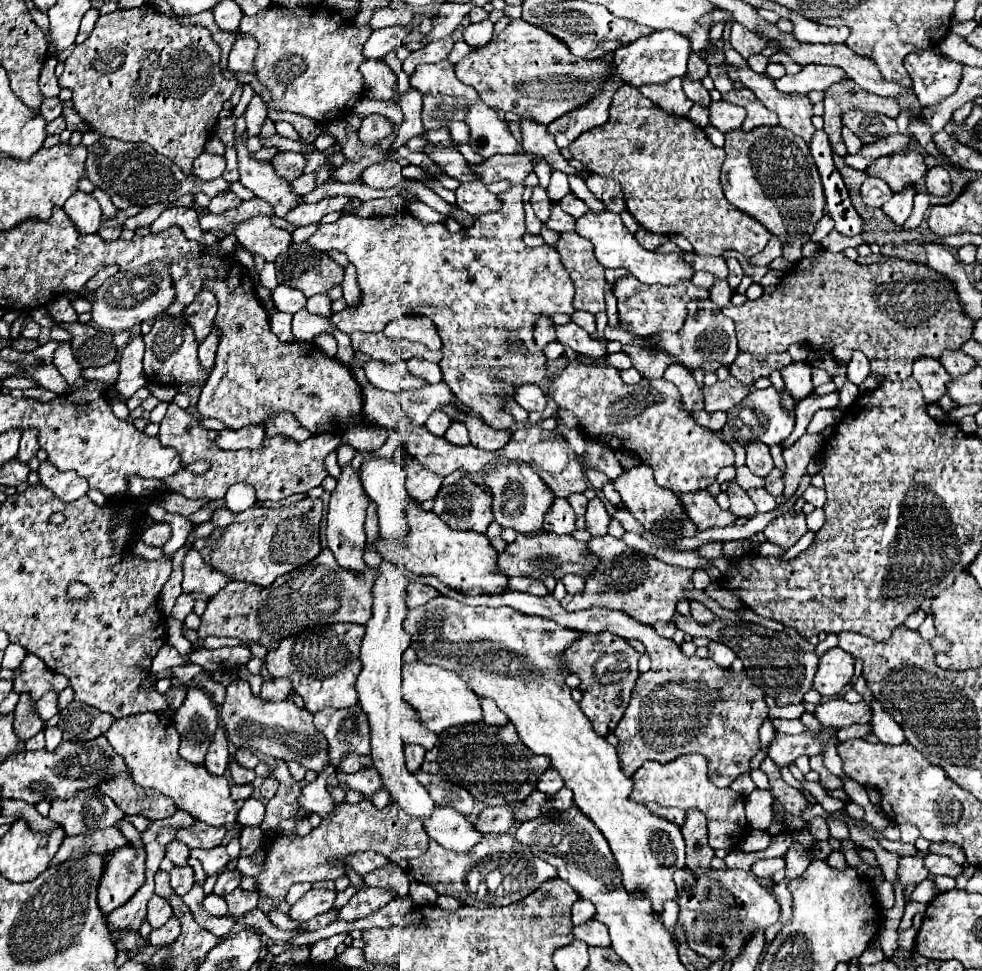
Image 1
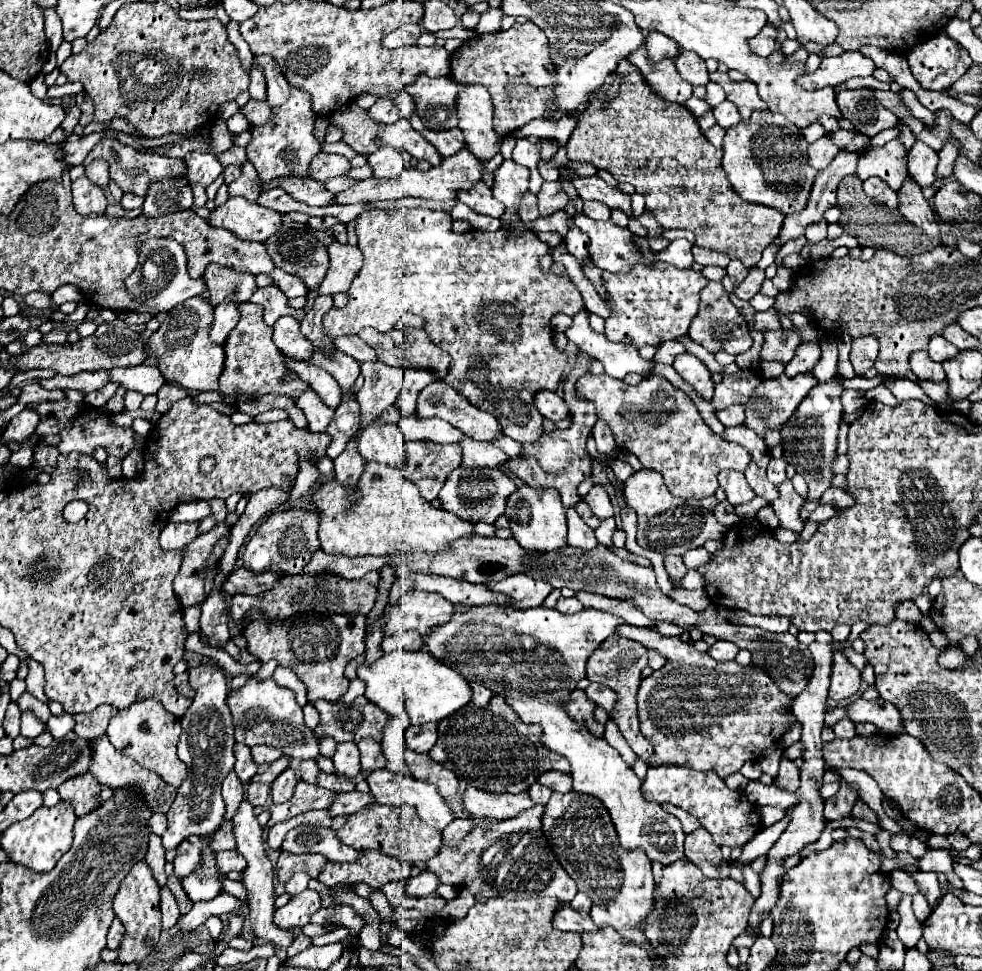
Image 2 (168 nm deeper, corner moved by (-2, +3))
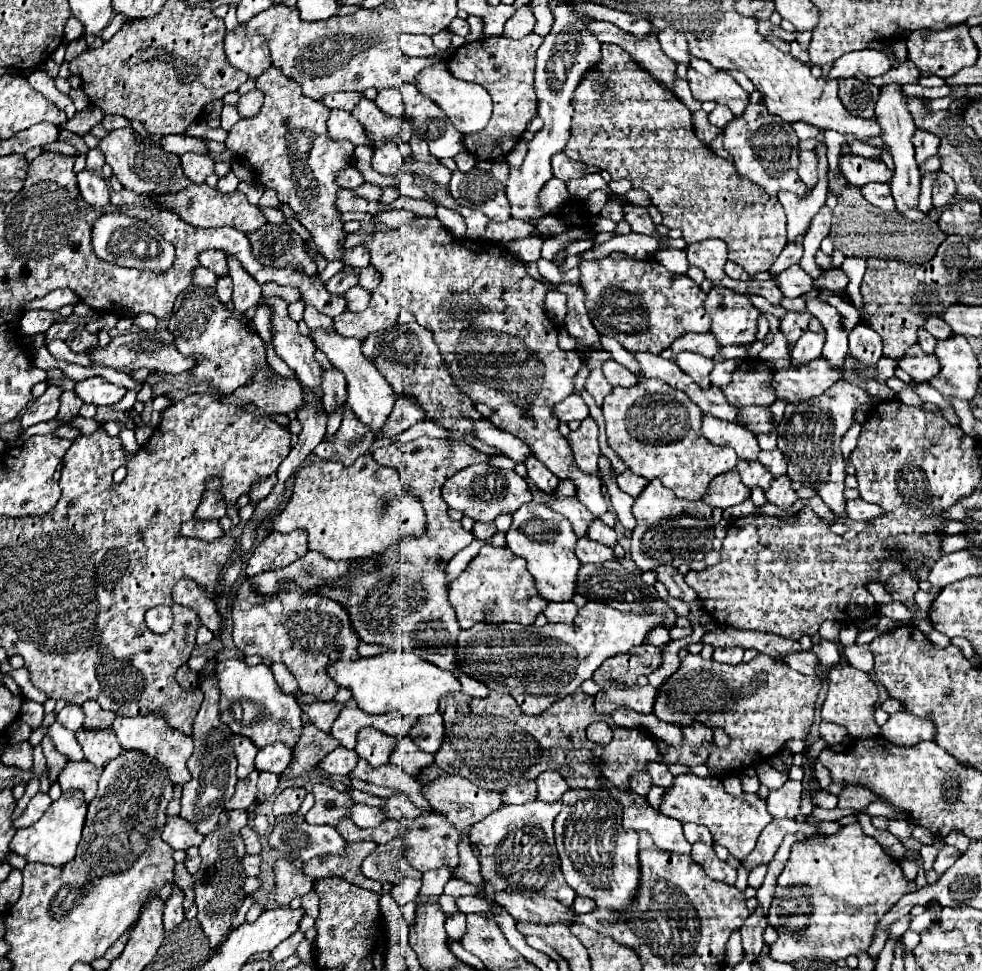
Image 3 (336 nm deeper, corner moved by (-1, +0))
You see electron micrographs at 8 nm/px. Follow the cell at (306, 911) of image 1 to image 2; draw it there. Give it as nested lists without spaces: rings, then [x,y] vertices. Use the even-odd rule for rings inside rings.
[[[307,889],[299,895],[295,895],[287,905],[279,907],[275,911],[275,925],[279,929],[293,929],[293,927],[305,927],[313,913],[321,909],[321,897]]]

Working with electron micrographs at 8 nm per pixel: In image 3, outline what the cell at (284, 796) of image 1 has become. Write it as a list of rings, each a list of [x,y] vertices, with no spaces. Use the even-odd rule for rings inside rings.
[[[352,804],[352,806],[350,806],[350,818],[352,818],[354,824],[360,826],[360,828],[374,828],[374,826],[378,826],[386,816],[384,816],[378,808],[372,808],[372,806],[366,806],[366,804]]]

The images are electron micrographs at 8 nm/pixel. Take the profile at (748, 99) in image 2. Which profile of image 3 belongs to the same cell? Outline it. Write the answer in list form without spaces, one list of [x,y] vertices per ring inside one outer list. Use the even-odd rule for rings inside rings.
[[[688,68],[688,80],[692,96],[700,102],[714,100],[716,104],[728,106],[734,116],[742,116],[744,108],[748,106],[748,92],[726,72],[716,72],[710,78],[704,78],[694,68]]]

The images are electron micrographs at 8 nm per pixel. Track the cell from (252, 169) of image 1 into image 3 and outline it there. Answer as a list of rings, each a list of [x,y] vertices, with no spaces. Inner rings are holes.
[[[338,190],[338,210],[340,212],[370,212],[370,214],[380,214],[386,210],[386,206],[382,202],[370,202],[364,200],[360,196],[356,196],[352,190]]]

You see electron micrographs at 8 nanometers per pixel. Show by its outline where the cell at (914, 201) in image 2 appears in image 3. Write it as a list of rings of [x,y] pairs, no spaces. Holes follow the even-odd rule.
[[[888,84],[888,86],[882,86],[880,90],[882,90],[882,94],[880,94],[880,100],[876,104],[878,124],[882,128],[880,138],[890,148],[890,154],[892,154],[892,160],[894,160],[894,178],[890,182],[890,188],[892,188],[892,196],[894,196],[894,202],[896,202],[896,210],[906,212],[906,210],[918,206],[918,196],[920,196],[920,172],[918,172],[918,166],[916,166],[916,160],[914,160],[914,146],[912,146],[912,136],[916,132],[916,126],[914,126],[912,116],[906,108],[904,94],[900,92],[900,86]]]

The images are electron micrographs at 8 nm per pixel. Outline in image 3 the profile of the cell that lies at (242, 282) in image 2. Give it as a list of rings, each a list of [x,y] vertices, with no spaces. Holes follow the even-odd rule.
[[[206,250],[200,254],[200,266],[210,268],[212,272],[216,272],[216,276],[228,276],[228,264],[226,264],[226,256],[220,250]]]

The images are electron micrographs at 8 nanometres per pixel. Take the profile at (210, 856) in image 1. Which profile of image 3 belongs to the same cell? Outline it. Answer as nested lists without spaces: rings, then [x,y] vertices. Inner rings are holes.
[[[244,856],[242,866],[248,876],[258,876],[260,874],[260,856]]]

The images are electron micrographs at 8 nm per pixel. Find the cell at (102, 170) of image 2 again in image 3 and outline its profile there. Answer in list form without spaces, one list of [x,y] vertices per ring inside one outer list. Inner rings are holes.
[[[90,150],[90,152],[88,152],[88,160],[86,160],[86,170],[94,172],[94,170],[100,170],[102,166],[104,166],[104,156],[102,156],[102,152]]]

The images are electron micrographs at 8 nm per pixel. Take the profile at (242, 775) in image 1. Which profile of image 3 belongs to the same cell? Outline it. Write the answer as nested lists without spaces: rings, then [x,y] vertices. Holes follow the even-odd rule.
[[[236,736],[234,738],[234,752],[236,752],[237,777],[244,779],[252,770],[254,770],[254,756],[258,752],[258,748],[254,744],[250,744],[248,738],[244,736]]]

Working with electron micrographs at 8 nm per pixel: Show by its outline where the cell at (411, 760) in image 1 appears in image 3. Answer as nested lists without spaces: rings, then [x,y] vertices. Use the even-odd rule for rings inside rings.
[[[440,712],[418,718],[418,722],[410,728],[408,736],[414,740],[414,744],[418,744],[418,748],[434,754],[444,738],[444,724]]]

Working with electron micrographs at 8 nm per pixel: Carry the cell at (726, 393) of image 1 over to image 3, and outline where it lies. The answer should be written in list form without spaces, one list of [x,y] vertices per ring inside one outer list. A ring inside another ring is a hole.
[[[754,362],[754,368],[738,366],[738,370],[732,374],[732,382],[724,386],[722,392],[728,404],[734,408],[770,406],[776,400],[774,388],[770,386],[772,376],[774,370],[760,362]]]

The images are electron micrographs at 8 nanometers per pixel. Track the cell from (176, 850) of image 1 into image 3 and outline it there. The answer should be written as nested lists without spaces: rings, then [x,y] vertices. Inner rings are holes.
[[[188,848],[186,850],[186,860],[184,860],[184,866],[186,866],[186,870],[190,872],[190,874],[194,874],[196,870],[198,870],[198,866],[200,866],[200,854],[198,854],[198,848]]]

